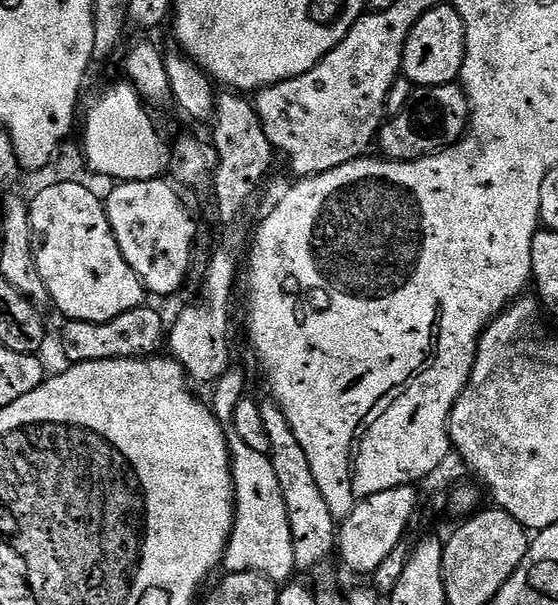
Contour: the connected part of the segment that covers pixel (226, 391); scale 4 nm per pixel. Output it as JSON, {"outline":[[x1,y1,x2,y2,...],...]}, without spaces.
{"outline":[[232,363,213,384,214,393,212,401,210,400,211,411,218,419,227,439,232,484,236,491,236,517,228,545,224,549,222,567,227,574,253,570,266,575,274,582,284,583,295,574,293,571,296,571,293,533,290,531,285,499,282,497,272,461,267,454,251,450,234,429,234,407,243,400,243,383,241,367,237,363]]}

